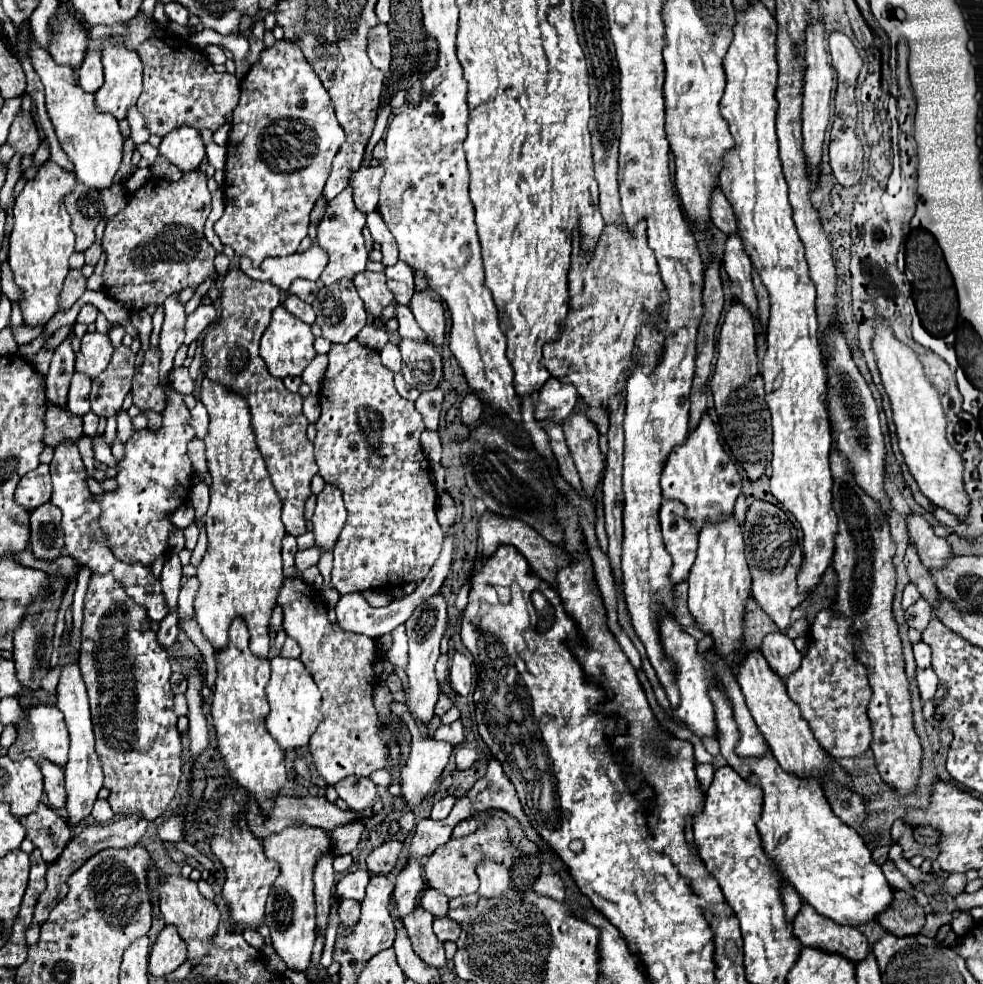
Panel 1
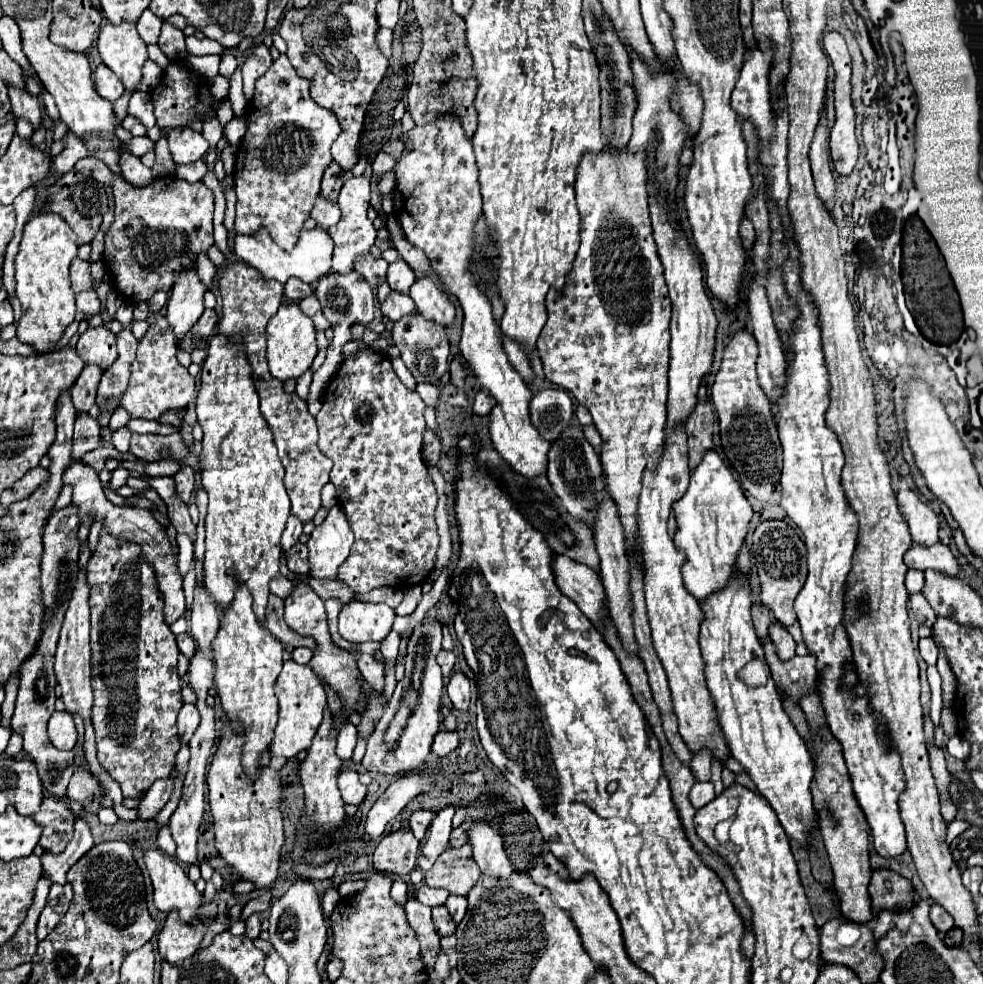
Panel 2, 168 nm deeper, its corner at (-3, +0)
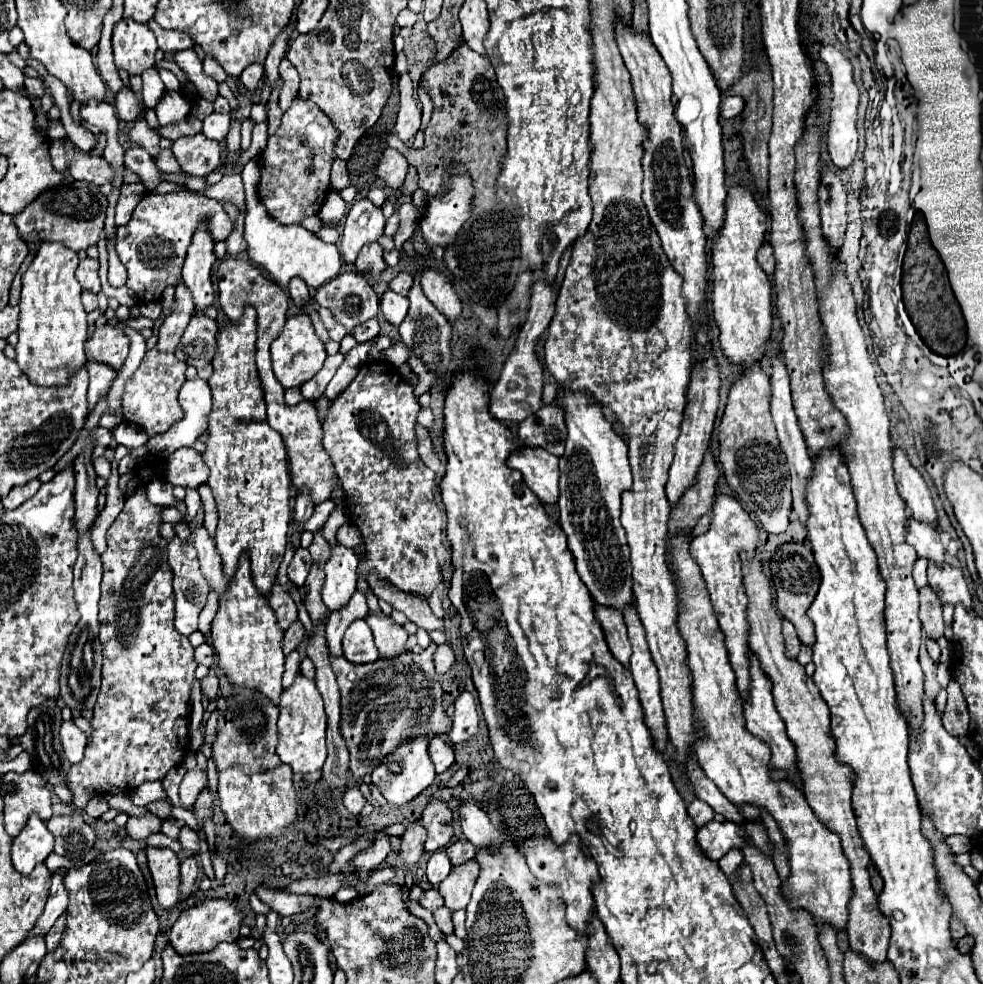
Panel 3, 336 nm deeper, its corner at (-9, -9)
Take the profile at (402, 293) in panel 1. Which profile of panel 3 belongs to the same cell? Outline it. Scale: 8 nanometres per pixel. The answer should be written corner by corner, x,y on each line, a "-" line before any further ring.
399,272
393,280
391,280
391,290
401,294
401,296
407,296
409,290
411,290
411,284
413,284
413,276
409,272

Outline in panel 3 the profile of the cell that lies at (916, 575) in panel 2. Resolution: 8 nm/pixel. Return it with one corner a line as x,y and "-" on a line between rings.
919,558
919,560
915,562
915,568
913,568
913,578
915,578
915,586
917,586
917,588
927,586
927,560

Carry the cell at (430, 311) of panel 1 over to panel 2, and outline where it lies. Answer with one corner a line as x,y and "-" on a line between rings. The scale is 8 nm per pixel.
419,277
411,287
411,299
415,301
421,315
427,319
433,319
435,323
441,323
449,327
455,319
455,307
445,295
445,291
431,279
431,277

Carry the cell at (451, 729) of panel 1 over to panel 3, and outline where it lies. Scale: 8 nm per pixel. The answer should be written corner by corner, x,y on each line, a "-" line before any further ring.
439,736
431,738
431,742
429,742
429,756
431,756
433,764
435,764
437,774
445,772
453,764
453,760
455,760
453,748
443,738
439,738

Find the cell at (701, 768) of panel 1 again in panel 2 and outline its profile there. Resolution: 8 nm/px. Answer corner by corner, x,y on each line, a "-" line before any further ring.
695,783
691,793
689,793
689,801
695,809
701,809
705,807
709,801
715,799
715,793
713,793
713,783

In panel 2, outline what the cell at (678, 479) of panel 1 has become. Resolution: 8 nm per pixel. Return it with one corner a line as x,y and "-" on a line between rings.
707,451
701,465
691,475
687,493
673,505
673,511
677,513
679,523
679,531
673,539
687,557
687,563
683,565
685,587
695,599
705,601
731,581
753,509
721,457
715,451

